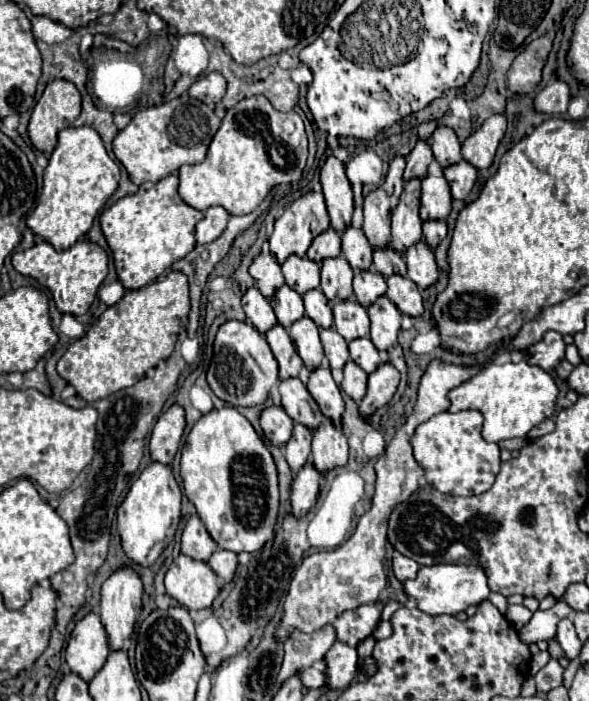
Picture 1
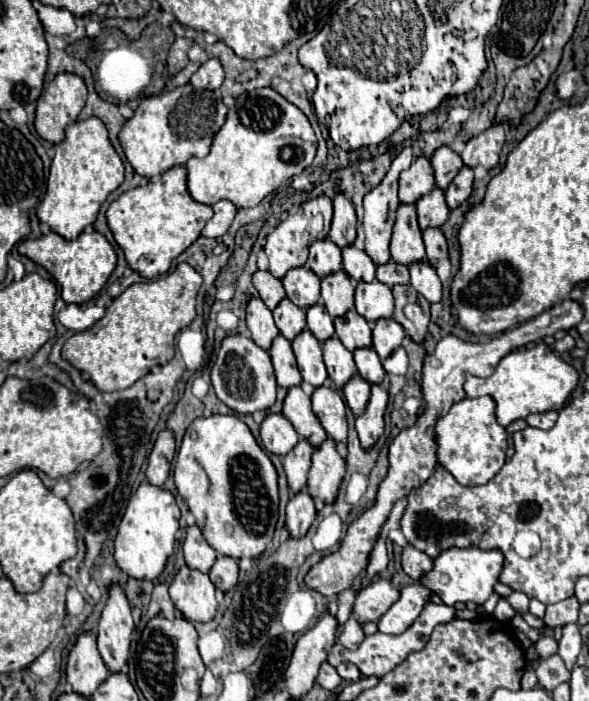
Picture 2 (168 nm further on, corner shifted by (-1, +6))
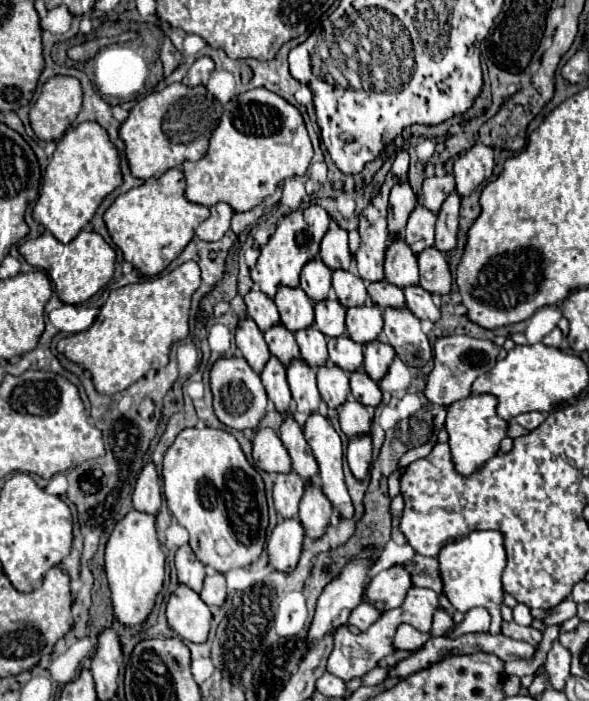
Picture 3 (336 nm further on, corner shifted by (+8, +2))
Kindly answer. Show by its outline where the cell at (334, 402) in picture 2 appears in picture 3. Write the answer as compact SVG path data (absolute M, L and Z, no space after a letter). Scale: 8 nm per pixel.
M313 414L305 422L305 440L311 446L311 454L319 466L321 490L329 498L333 510L337 510L339 518L349 520L355 514L351 498L343 480L343 452L341 438L331 426L327 418L321 414Z

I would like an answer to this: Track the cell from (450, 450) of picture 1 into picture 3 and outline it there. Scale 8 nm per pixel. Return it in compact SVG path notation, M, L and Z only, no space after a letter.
M477 394L457 400L449 406L447 412L447 432L449 432L449 446L451 456L455 462L457 472L463 476L473 474L481 464L493 458L499 452L501 440L507 436L507 420L497 416L497 398L493 394Z

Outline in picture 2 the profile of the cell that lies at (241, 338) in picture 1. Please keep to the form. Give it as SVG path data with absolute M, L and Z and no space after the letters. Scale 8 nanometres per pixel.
M230 334L222 340L210 378L216 396L236 414L252 414L256 410L266 410L276 400L276 378L270 354L260 348L252 338L246 338L242 334Z

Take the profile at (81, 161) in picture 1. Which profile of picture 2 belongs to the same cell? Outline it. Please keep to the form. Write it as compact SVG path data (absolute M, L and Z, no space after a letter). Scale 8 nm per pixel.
M94 116L66 126L66 138L54 150L46 194L36 216L62 238L76 240L86 226L94 224L108 194L124 182L124 164L108 140L106 126Z

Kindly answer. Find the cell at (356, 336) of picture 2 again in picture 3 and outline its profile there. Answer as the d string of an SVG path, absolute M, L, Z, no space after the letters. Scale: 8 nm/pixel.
M339 336L337 340L327 340L329 344L329 362L339 366L345 372L357 372L363 368L363 346L353 344L347 336Z

